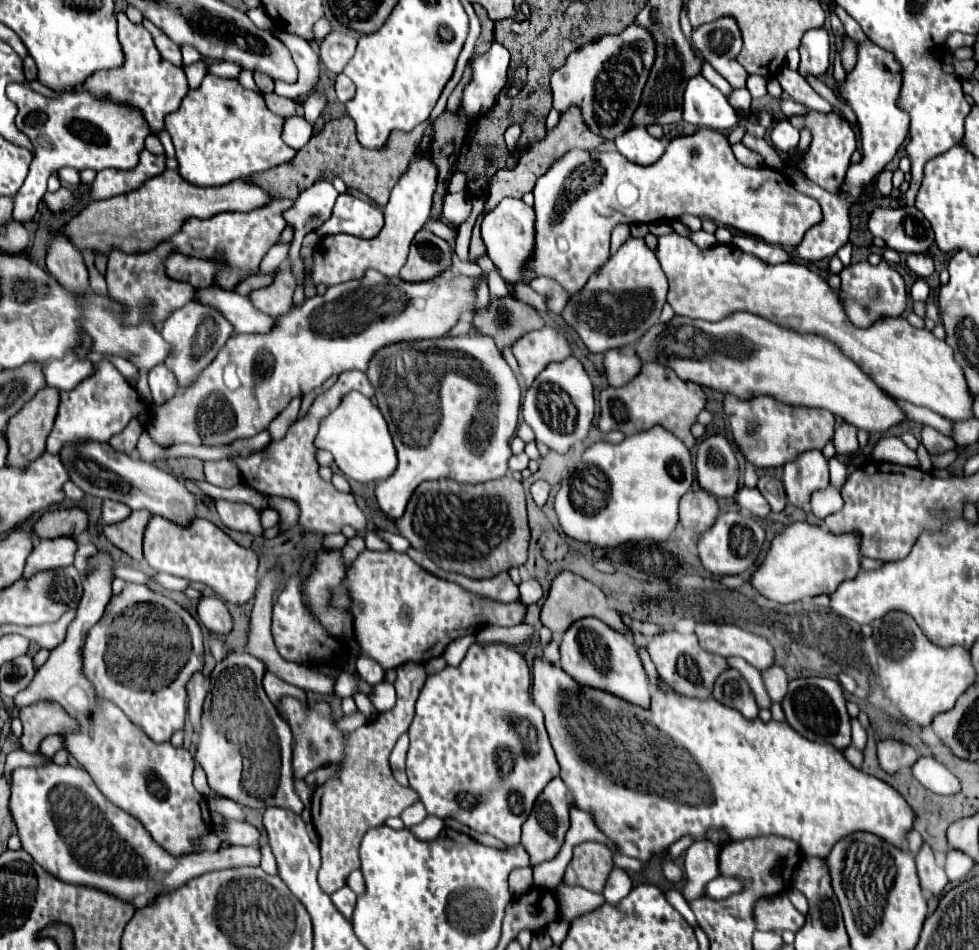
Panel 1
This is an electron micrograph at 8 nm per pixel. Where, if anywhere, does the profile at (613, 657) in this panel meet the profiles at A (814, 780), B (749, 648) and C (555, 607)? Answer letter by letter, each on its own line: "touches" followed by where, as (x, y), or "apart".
A: touches (605, 689)
B: apart
C: touches (587, 616)

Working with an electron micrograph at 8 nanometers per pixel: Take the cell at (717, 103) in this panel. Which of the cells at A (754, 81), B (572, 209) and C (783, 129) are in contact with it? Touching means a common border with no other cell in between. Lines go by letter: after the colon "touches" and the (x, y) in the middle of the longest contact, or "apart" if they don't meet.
A: apart
B: touches (712, 128)
C: apart

